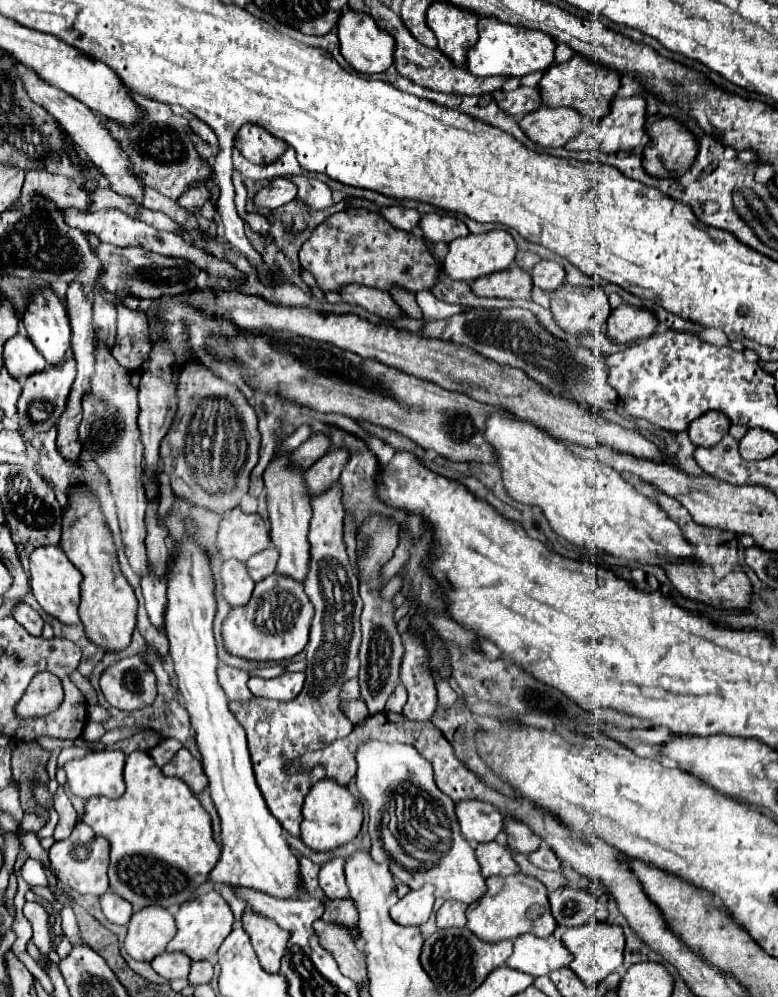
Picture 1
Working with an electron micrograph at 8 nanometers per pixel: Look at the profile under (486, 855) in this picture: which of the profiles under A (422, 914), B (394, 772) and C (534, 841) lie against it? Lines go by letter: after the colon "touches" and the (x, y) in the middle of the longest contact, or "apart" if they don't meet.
A: apart
B: touches (478, 863)
C: touches (507, 847)

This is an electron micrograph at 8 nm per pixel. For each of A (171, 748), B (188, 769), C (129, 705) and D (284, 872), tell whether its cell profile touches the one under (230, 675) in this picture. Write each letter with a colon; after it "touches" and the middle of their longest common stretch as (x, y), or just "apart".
A: apart
B: apart
C: apart
D: touches (220, 684)

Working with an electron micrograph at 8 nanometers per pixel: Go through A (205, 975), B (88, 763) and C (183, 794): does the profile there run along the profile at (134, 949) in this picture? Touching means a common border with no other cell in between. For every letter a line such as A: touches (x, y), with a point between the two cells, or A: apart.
A: apart
B: apart
C: touches (151, 905)

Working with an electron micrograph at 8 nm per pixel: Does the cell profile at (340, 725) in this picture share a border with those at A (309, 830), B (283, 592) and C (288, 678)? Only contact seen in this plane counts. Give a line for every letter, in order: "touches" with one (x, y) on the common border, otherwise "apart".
A: touches (301, 811)
B: touches (312, 614)
C: touches (284, 701)

